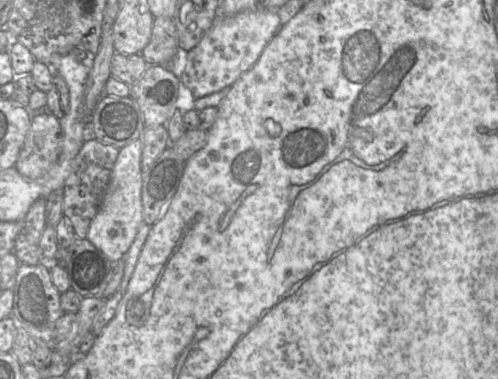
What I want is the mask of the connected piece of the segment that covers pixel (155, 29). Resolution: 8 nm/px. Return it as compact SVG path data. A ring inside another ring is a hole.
M154 18L150 41L141 52L144 60L149 65L166 64L182 52L186 51L179 48L178 33L172 18Z

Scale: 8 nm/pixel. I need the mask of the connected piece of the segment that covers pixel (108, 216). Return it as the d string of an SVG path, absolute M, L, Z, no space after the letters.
M140 139L119 150L102 204L93 218L87 239L112 263L123 261L143 220L142 142Z

